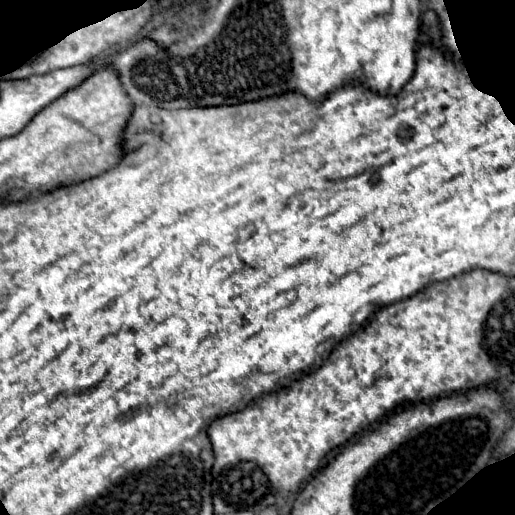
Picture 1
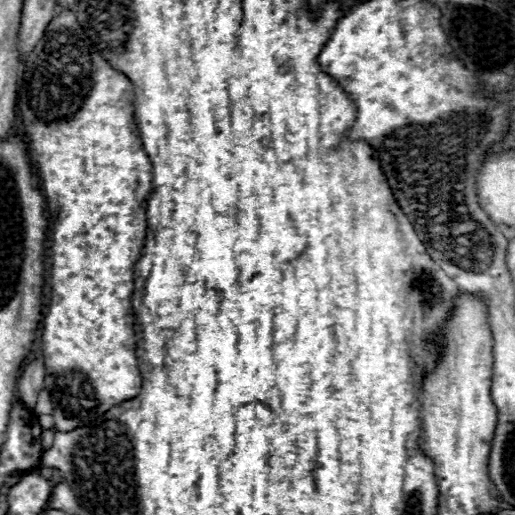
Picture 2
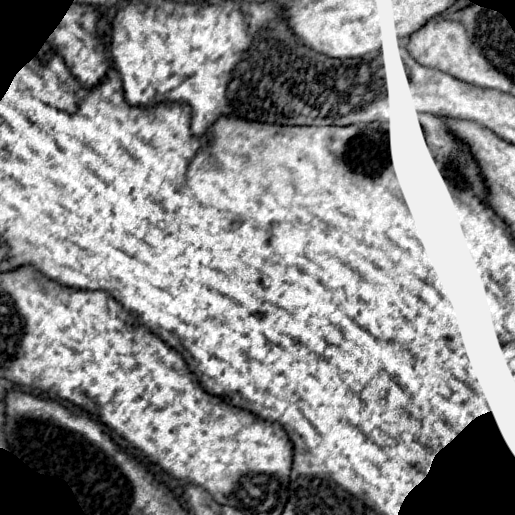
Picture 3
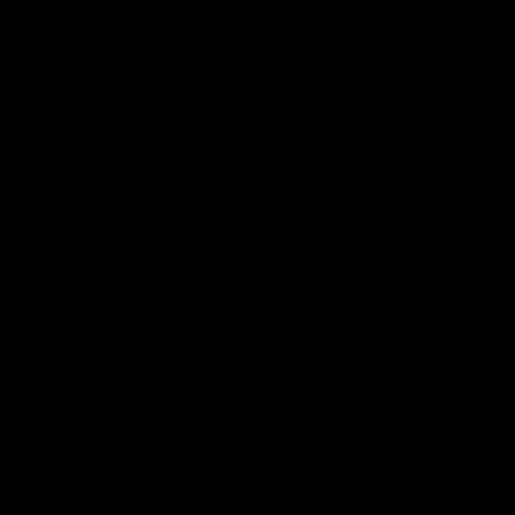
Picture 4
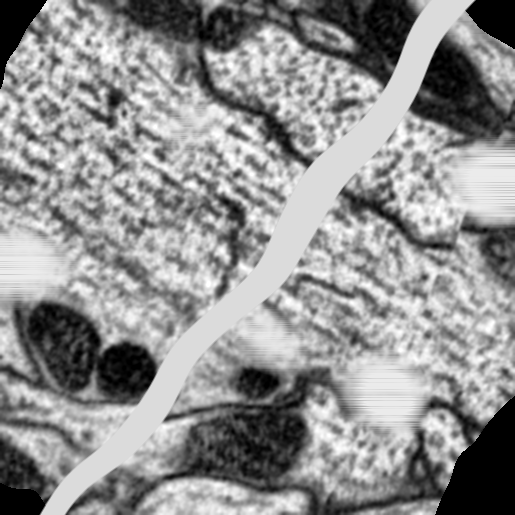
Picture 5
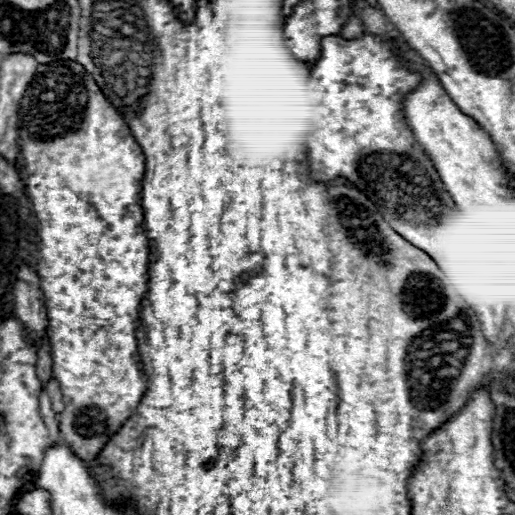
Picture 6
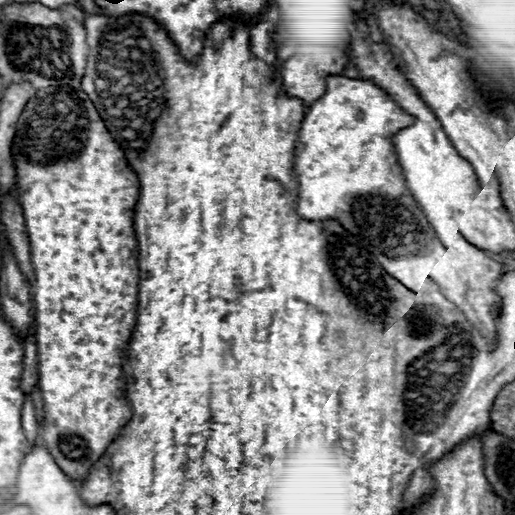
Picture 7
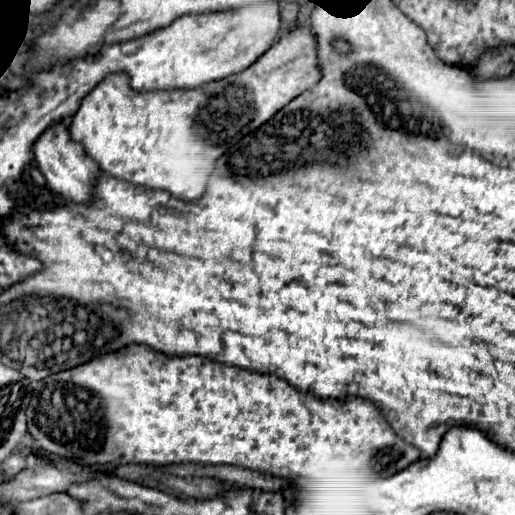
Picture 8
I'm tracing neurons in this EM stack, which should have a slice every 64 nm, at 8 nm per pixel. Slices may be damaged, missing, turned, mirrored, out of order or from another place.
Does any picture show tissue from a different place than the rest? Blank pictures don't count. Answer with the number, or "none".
none

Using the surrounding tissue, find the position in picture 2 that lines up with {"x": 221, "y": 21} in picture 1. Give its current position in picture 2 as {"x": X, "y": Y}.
{"x": 477, "y": 162}

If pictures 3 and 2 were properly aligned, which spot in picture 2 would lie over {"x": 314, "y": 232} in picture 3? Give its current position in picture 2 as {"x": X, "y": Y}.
{"x": 327, "y": 296}

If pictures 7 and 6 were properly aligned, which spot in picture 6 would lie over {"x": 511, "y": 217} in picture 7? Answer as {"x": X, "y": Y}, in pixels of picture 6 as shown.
{"x": 504, "y": 189}

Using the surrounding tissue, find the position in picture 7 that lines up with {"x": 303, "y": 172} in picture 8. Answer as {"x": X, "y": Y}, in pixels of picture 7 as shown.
{"x": 341, "y": 316}

